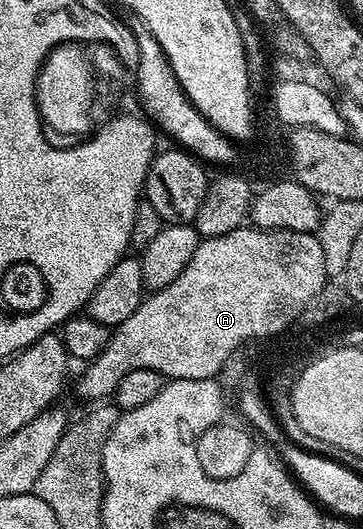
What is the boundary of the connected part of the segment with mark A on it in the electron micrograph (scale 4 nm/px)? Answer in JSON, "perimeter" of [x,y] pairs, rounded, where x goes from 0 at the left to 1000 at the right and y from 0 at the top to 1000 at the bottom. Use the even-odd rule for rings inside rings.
{"perimeter":[[[664,429],[623,444],[565,448],[534,474],[534,490],[512,497],[479,535],[410,552],[380,588],[300,628],[287,662],[229,692],[231,707],[209,720],[209,743],[226,756],[253,758],[242,762],[284,760],[317,745],[325,716],[336,716],[347,701],[380,701],[391,694],[413,694],[413,701],[435,701],[455,716],[479,720],[592,715],[614,694],[617,667],[628,667],[661,637],[771,622],[804,592],[824,588],[826,577],[854,573],[906,531],[879,446],[785,433]]]}

